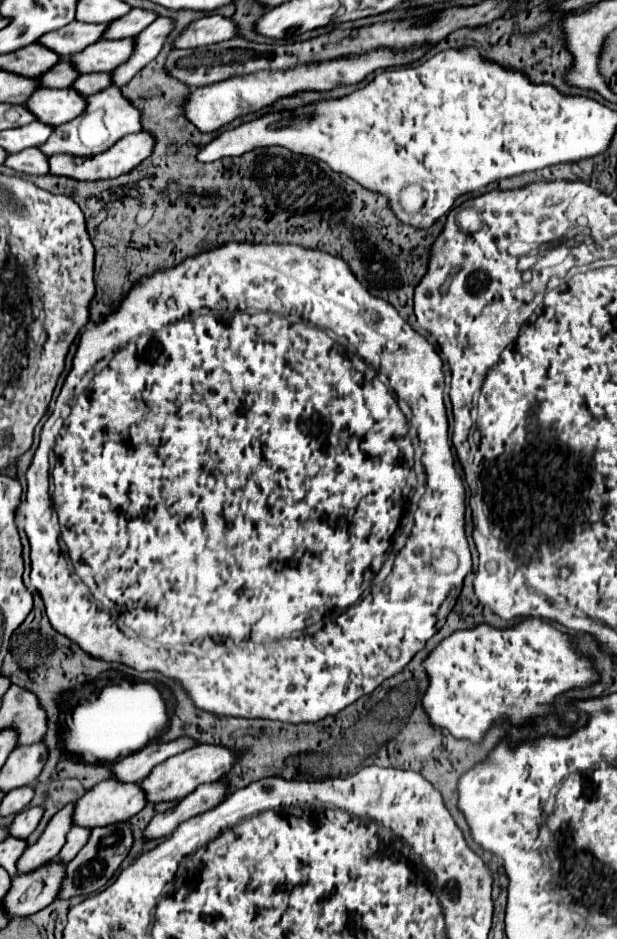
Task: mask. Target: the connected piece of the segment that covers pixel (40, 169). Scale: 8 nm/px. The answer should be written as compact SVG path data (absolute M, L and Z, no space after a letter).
M28 147L20 153L8 155L6 163L8 167L20 171L20 173L30 173L30 175L46 175L48 173L48 155L44 155L38 147Z

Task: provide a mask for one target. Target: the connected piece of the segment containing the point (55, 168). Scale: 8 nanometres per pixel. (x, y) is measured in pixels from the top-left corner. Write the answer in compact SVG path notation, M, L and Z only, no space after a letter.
M140 131L140 133L132 133L122 137L118 143L114 143L108 151L98 153L94 157L84 157L82 165L74 163L74 157L70 155L52 155L50 157L50 173L54 175L64 175L64 177L72 177L76 181L98 181L98 179L114 179L120 177L132 169L136 169L144 159L148 159L154 151L156 145L156 137L150 131Z

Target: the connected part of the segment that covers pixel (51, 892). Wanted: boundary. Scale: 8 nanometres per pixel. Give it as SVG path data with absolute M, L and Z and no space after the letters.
M58 859L44 863L28 875L16 875L12 887L4 897L4 907L10 917L28 917L48 903L52 903L60 893L60 883L64 883L66 865Z

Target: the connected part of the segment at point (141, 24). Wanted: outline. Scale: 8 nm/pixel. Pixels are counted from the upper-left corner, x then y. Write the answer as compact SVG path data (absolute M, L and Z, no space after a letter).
M132 9L128 15L112 21L104 33L104 39L124 39L124 37L136 37L140 31L144 31L152 21L156 21L158 15L150 9Z

